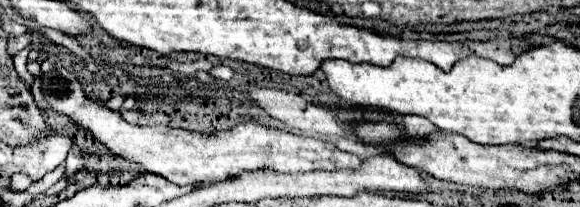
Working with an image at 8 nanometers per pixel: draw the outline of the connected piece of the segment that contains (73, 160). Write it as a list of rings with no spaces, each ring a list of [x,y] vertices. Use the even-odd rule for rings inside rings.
[[[73,144],[68,157],[66,158],[66,174],[70,175],[84,168],[85,160],[81,155],[80,149]]]

